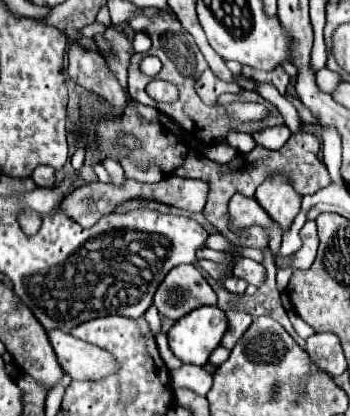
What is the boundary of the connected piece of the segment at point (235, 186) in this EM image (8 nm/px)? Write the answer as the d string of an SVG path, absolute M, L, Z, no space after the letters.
M301 131L299 135L291 135L289 141L277 149L277 151L269 151L269 149L261 149L259 145L251 151L251 153L245 153L241 157L237 157L235 161L227 163L227 165L217 165L217 163L197 163L199 157L195 155L187 155L187 163L183 163L183 177L187 175L195 175L195 179L203 179L211 185L211 191L209 191L209 201L203 209L203 215L205 219L219 229L219 233L223 237L227 237L233 245L249 245L249 247L265 247L267 245L267 233L261 227L254 225L249 228L248 237L237 237L231 229L229 229L229 217L225 217L225 207L229 203L229 197L237 193L245 193L245 195L255 195L255 189L269 177L269 175L275 175L275 173L283 173L289 183L301 193L301 195L313 195L315 191L327 187L331 183L329 179L329 173L319 157L319 151L321 151L321 145L319 145L319 139L313 135L313 133L307 133L307 131Z

